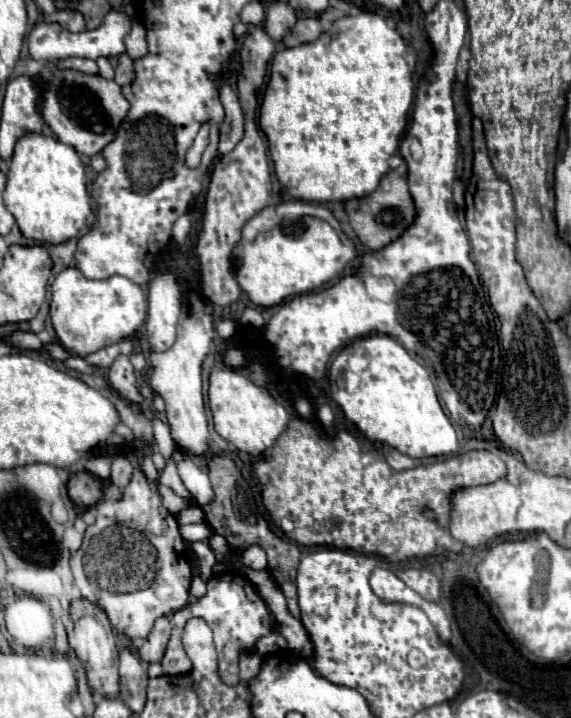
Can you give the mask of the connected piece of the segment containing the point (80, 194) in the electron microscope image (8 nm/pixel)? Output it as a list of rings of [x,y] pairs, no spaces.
[[[52,134],[20,138],[10,162],[4,204],[16,218],[20,232],[34,242],[62,244],[76,238],[92,212],[84,164],[76,150]]]

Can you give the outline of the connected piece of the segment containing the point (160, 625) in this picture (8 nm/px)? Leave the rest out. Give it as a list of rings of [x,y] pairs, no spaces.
[[[166,616],[158,618],[152,632],[148,634],[148,638],[144,640],[140,652],[140,658],[144,662],[162,662],[164,658],[164,648],[170,640],[170,620]]]

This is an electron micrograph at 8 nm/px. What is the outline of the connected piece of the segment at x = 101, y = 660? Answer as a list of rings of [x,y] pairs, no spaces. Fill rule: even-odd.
[[[84,614],[74,622],[74,630],[68,640],[70,640],[70,646],[74,648],[78,660],[86,668],[90,688],[108,698],[116,698],[118,696],[118,646],[116,646],[116,636],[114,636],[112,628],[106,628],[96,616]]]

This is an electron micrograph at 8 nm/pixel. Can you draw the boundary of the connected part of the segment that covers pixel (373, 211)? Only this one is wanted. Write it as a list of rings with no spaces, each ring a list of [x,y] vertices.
[[[402,162],[398,168],[390,170],[384,178],[382,184],[372,192],[372,196],[362,198],[362,200],[350,200],[346,202],[346,212],[350,218],[350,224],[354,232],[358,234],[360,242],[368,246],[370,250],[382,250],[386,248],[392,240],[400,238],[408,226],[414,224],[416,218],[416,208],[408,190],[408,166]]]

